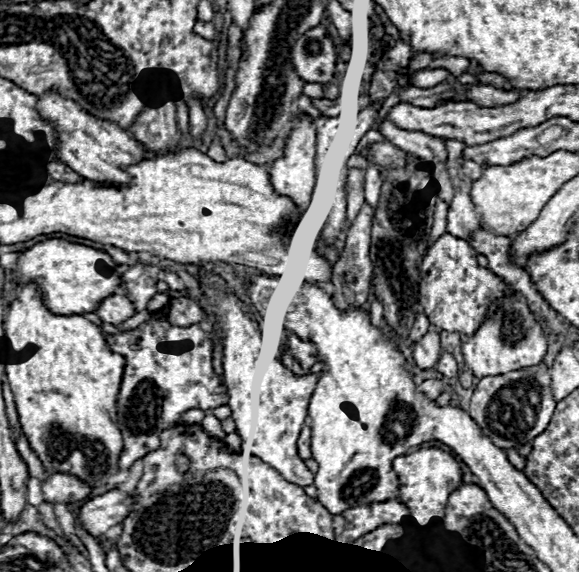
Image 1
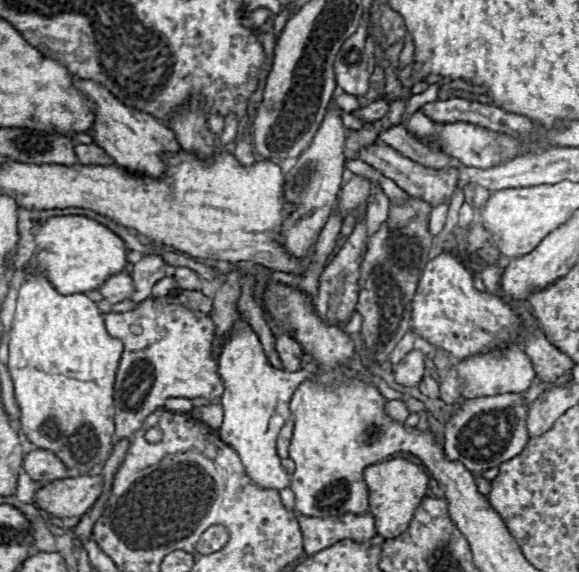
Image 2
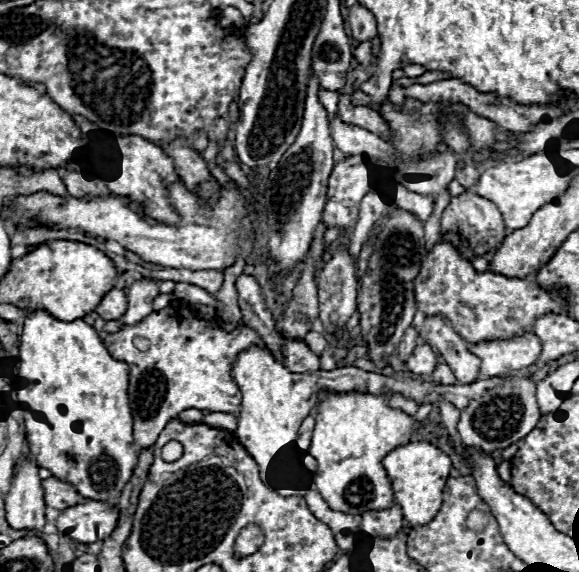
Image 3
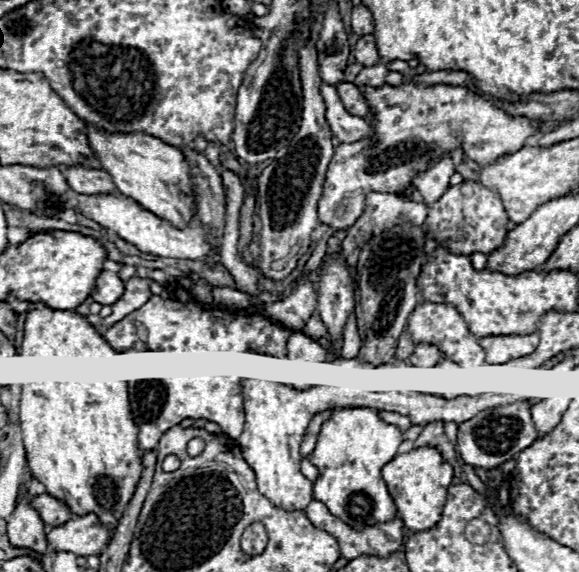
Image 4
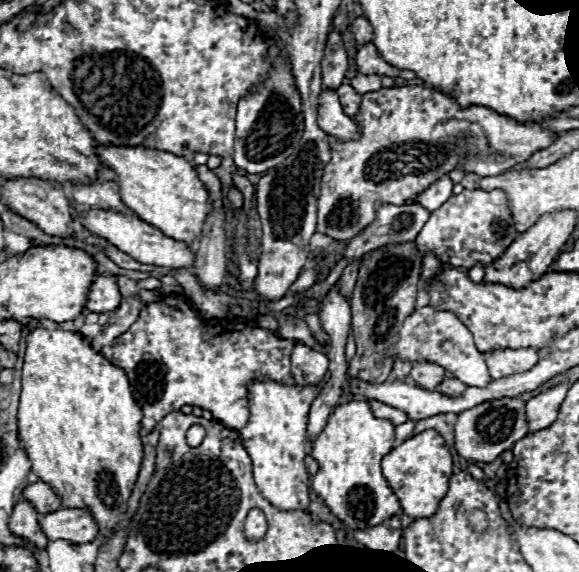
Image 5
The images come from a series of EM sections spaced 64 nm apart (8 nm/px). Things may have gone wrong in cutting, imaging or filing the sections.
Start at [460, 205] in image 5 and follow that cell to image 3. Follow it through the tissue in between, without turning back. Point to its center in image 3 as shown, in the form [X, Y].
[474, 225]

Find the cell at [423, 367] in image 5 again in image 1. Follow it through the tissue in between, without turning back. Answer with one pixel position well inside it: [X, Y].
[427, 352]

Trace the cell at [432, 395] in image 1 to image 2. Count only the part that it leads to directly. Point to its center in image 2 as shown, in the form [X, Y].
[397, 409]

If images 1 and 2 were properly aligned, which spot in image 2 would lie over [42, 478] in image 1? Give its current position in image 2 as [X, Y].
[32, 451]

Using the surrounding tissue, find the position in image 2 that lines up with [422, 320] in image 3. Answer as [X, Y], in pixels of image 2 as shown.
[417, 335]

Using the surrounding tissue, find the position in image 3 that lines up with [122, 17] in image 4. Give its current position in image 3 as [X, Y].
[122, 21]

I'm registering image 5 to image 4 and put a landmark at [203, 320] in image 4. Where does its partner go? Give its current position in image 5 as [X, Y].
[203, 331]

